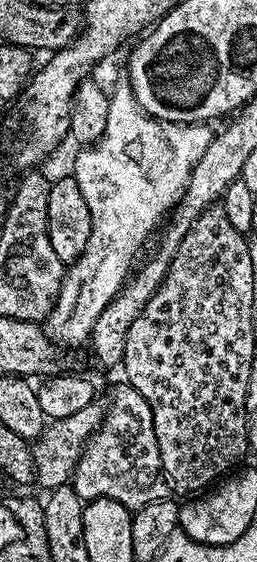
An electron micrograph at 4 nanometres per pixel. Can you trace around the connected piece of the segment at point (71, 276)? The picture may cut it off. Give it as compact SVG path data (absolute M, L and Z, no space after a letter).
M122 83L110 93L105 134L96 144L82 149L73 169L89 206L91 234L81 258L66 269L57 302L45 321L47 335L64 349L90 341L101 310L123 291L139 247L158 226L159 219L163 215L164 219L179 201L193 166L205 154L213 135L207 124L178 124L153 118L137 102L130 83Z

